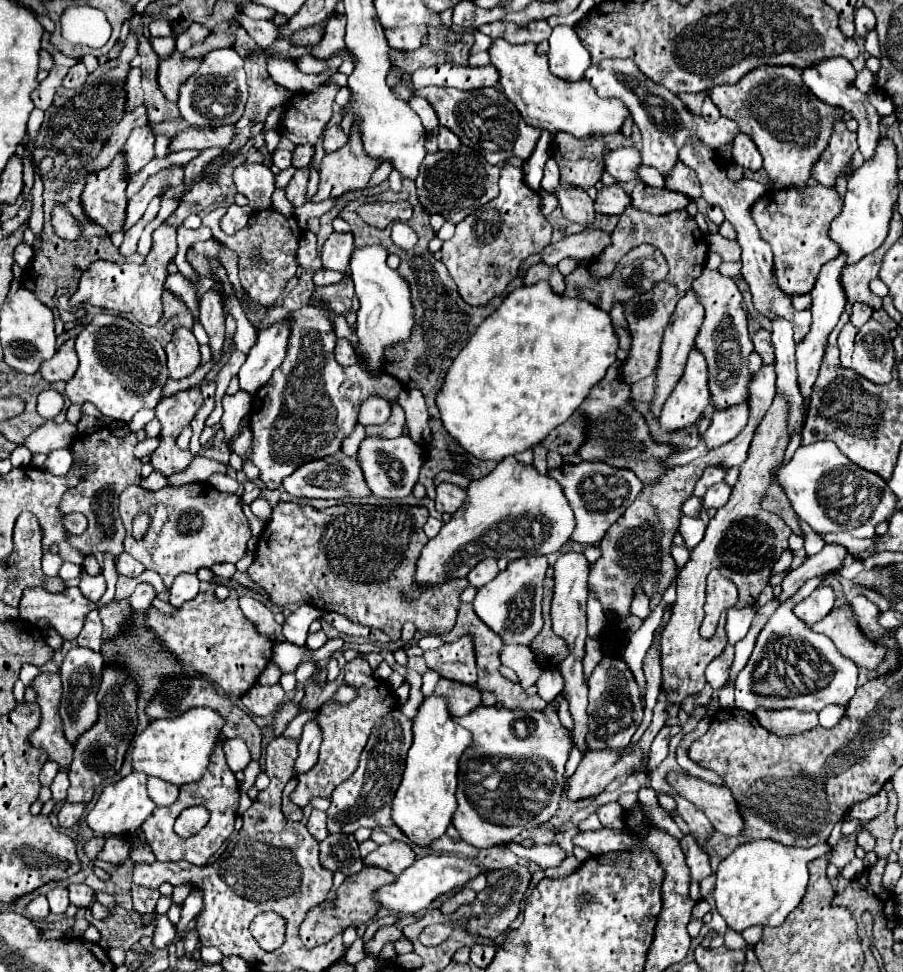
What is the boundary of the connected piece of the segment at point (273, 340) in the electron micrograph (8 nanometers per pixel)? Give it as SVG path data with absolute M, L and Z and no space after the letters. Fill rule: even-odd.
M283 318L259 332L257 344L249 350L245 364L239 370L241 390L257 392L269 382L275 368L285 360L289 340L289 318Z

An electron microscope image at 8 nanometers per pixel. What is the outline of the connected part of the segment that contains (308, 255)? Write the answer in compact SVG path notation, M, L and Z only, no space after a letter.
M305 232L303 238L299 240L299 250L297 250L297 262L305 270L318 271L323 268L321 259L317 254L317 238L313 232Z

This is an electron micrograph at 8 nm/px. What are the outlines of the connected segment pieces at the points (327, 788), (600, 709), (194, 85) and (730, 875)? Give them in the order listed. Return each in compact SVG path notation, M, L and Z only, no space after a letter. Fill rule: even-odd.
M355 658L345 664L345 682L347 682L347 686L355 688L357 696L349 704L325 702L321 706L319 716L317 716L317 720L323 728L323 742L321 742L321 750L319 750L319 760L313 766L313 770L309 770L309 774L303 774L297 778L299 786L291 794L291 800L301 808L305 808L313 796L329 798L333 794L333 790L353 774L353 770L357 768L357 762L359 762L359 754L365 748L365 742L369 740L371 728L385 714L389 714L389 710L395 710L399 706L395 692L385 684L385 680L375 678L369 664L361 658Z
M609 656L603 658L591 678L589 678L589 734L587 744L589 750L623 750L629 746L631 736L637 732L641 720L643 720L643 700L641 700L641 688L631 672L631 668L619 658Z
M221 48L213 50L203 58L201 68L181 86L181 98L179 98L179 110L181 116L191 126L223 126L223 124L235 124L245 110L249 96L249 86L245 78L243 58L233 48ZM223 80L223 84L219 84Z
M753 840L737 846L717 868L717 886L713 898L719 914L727 920L727 926L737 932L743 932L755 924L783 924L787 914L797 908L805 896L809 882L807 864L831 850L828 843L820 843L813 848L795 848L769 840Z

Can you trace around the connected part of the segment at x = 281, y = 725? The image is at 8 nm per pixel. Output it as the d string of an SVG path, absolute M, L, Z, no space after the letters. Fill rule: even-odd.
M285 702L283 708L275 714L273 726L275 726L275 734L277 734L277 736L281 736L283 730L287 728L287 724L297 716L297 710L299 710L299 704L295 704L295 702Z

